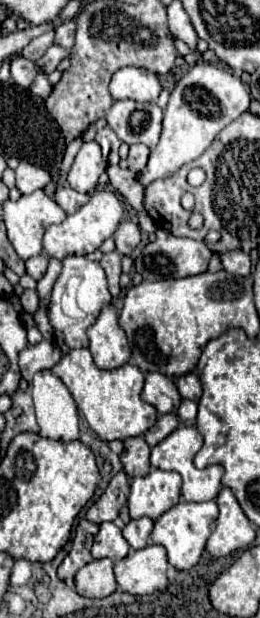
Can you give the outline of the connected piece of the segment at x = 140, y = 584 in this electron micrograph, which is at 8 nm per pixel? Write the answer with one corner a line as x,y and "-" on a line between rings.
152,544
152,546
146,546
142,550
134,550
134,552
130,550
130,554
126,558
122,558
114,564
114,574
116,574
118,586
124,592
128,592
128,594
154,594
154,592
160,592
168,586
166,568
168,568
166,548

